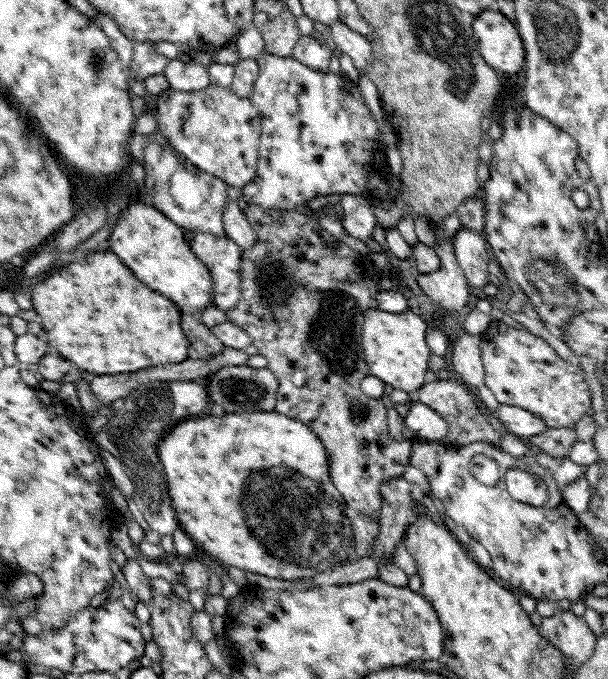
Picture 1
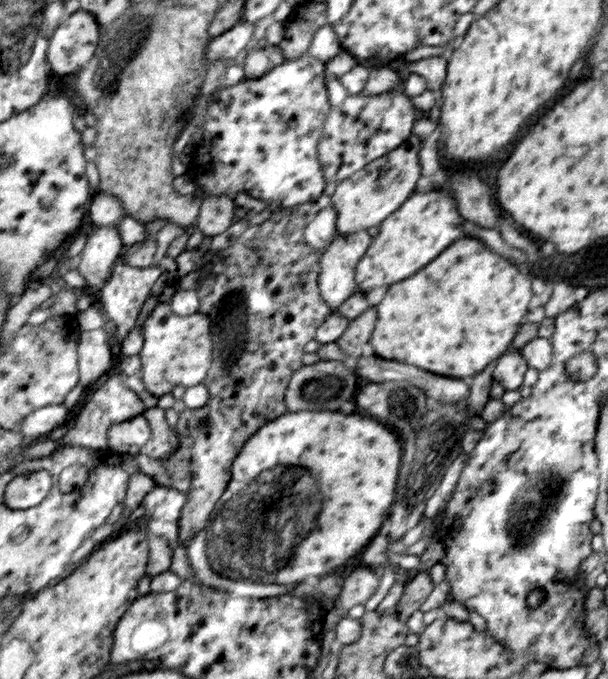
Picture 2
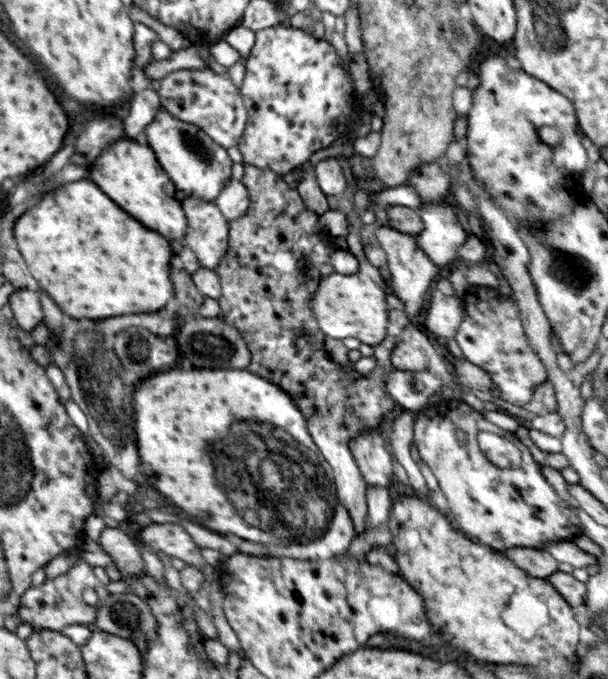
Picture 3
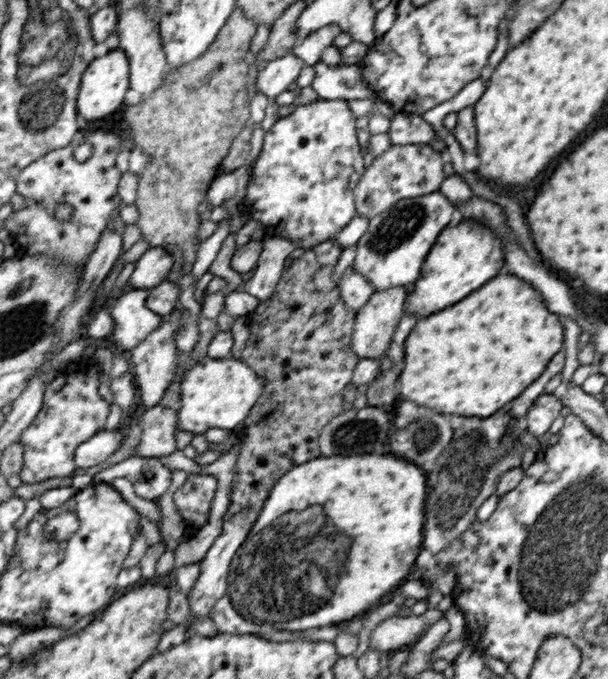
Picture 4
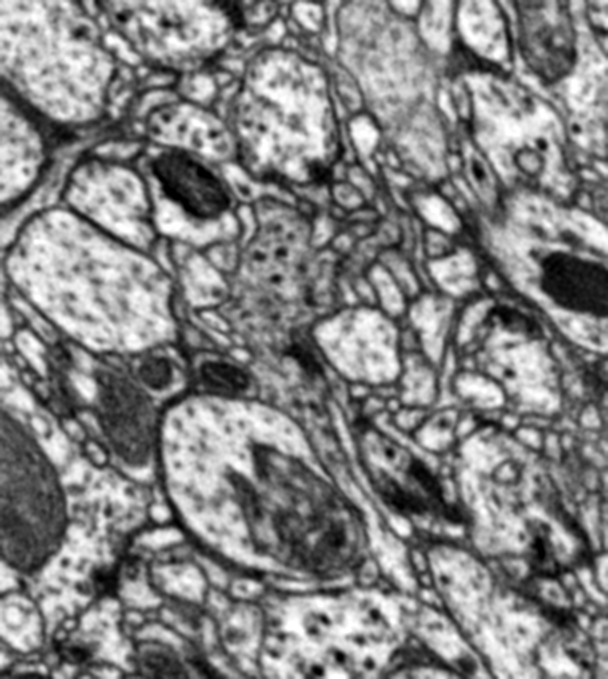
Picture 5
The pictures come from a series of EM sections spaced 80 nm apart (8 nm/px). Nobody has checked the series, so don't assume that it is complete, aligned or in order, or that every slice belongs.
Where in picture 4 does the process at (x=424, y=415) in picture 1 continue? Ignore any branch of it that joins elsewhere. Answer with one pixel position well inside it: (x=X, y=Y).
(x=150, y=479)

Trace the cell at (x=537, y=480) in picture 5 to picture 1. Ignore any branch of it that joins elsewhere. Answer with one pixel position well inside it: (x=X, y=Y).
(x=544, y=550)

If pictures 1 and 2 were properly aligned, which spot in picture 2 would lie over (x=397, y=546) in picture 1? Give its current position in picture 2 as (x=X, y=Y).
(x=164, y=551)

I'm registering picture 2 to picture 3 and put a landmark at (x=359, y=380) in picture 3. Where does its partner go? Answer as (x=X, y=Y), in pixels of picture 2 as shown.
(x=175, y=432)

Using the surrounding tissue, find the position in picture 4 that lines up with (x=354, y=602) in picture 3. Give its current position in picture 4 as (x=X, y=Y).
(x=208, y=669)

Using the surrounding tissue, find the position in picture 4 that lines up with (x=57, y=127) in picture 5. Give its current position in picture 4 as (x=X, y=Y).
(x=521, y=180)

